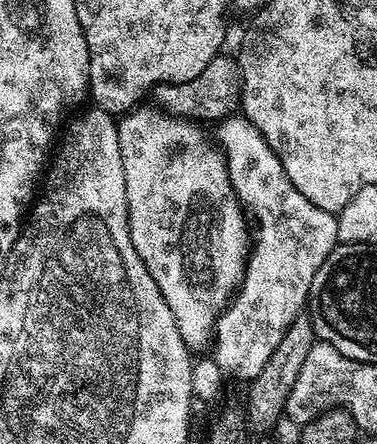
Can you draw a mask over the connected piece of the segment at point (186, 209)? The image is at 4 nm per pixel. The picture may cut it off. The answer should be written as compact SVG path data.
M135 107L118 121L120 159L124 159L124 187L132 247L148 267L148 275L160 287L164 303L176 319L180 339L192 351L213 342L219 318L239 292L252 250L252 229L246 226L247 210L230 178L228 158L210 142L203 126L161 107Z

